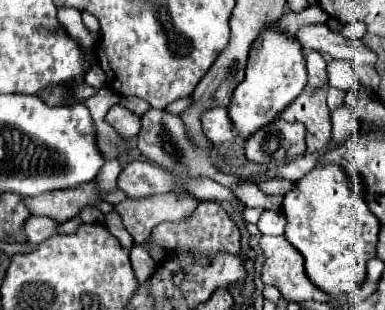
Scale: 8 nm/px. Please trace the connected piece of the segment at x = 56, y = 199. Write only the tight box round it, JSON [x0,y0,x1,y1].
[26,181,112,223]

